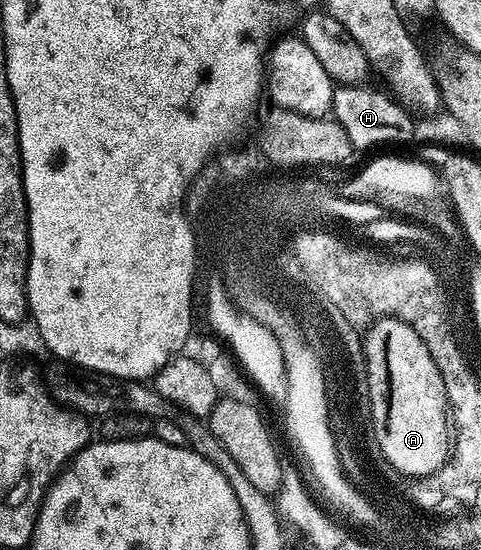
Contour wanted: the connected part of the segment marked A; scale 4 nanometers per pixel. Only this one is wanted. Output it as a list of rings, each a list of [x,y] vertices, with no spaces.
[[[377,318],[364,331],[366,380],[375,437],[383,456],[398,475],[425,478],[451,458],[451,418],[447,413],[443,376],[408,322]]]

